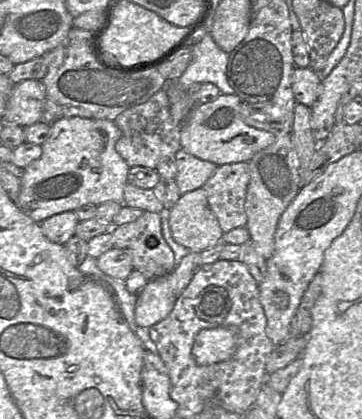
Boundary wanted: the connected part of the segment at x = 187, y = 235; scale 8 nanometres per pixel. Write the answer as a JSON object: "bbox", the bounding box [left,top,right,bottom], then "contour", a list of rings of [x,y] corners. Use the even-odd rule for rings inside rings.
{"bbox":[169,187,223,252],"contour":[[[203,187],[184,193],[170,210],[169,226],[174,240],[190,251],[202,252],[221,240],[223,231],[210,209]]]}

